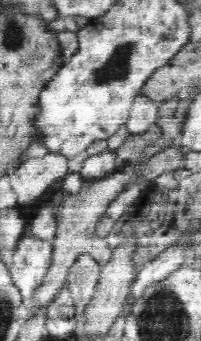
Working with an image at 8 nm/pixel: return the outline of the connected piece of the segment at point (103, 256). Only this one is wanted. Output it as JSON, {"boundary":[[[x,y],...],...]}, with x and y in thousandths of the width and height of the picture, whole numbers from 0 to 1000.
{"boundary":[[[876,428],[801,440],[801,449],[741,460],[731,472],[662,484],[647,490],[627,481],[612,493],[577,499],[532,513],[532,519],[493,519],[493,525],[408,525],[403,554],[378,575],[308,557],[274,578],[274,628],[284,628],[284,683],[264,701],[264,745],[259,771],[244,783],[234,806],[219,812],[219,827],[189,842],[169,889],[134,900],[144,909],[139,930],[154,933],[194,900],[239,897],[274,868],[313,848],[313,836],[338,818],[338,801],[353,780],[373,771],[378,757],[403,745],[443,745],[473,757],[502,777],[532,771],[557,754],[557,733],[542,727],[527,698],[502,701],[473,689],[483,651],[512,636],[532,604],[607,554],[652,534],[741,528],[766,531],[776,519],[831,504],[861,504],[871,496],[900,496],[920,487],[910,469],[915,449]]]}

